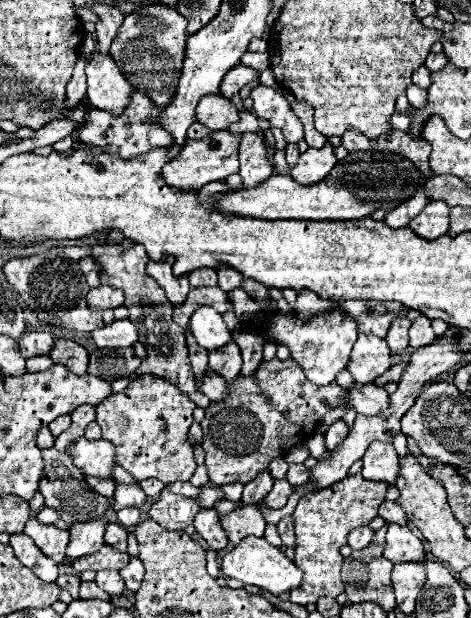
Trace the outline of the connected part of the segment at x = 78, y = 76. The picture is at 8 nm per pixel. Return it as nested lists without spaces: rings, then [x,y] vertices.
[[[84,56],[76,62],[72,80],[68,82],[68,88],[66,88],[66,92],[68,92],[68,108],[76,106],[86,96],[86,74],[84,74],[84,68],[86,68],[88,62],[90,60],[84,58]]]

